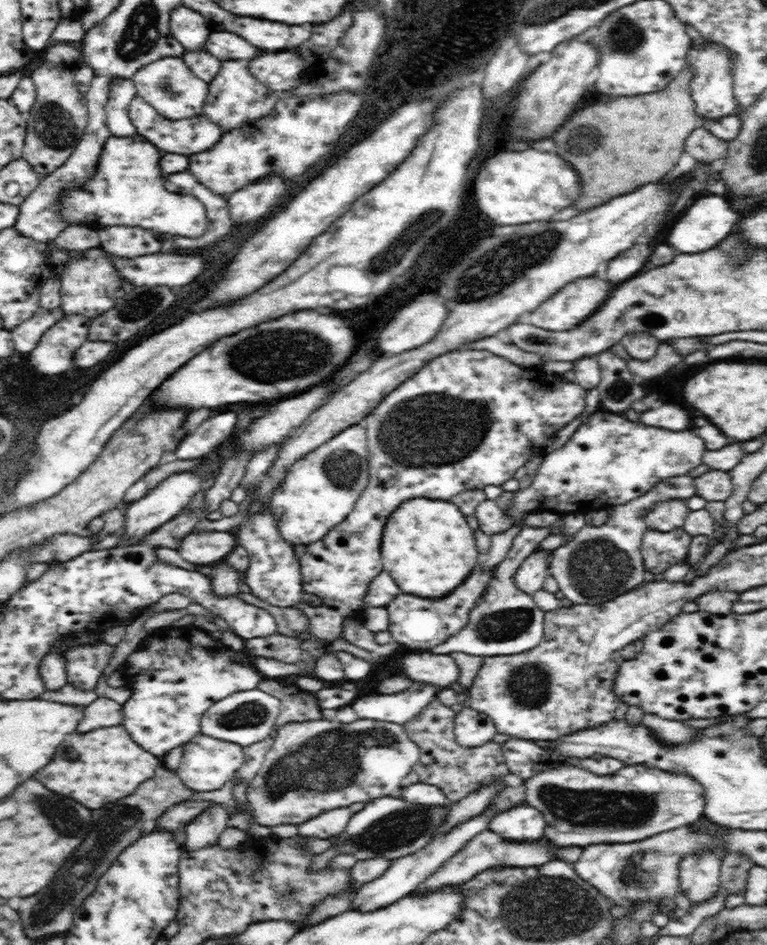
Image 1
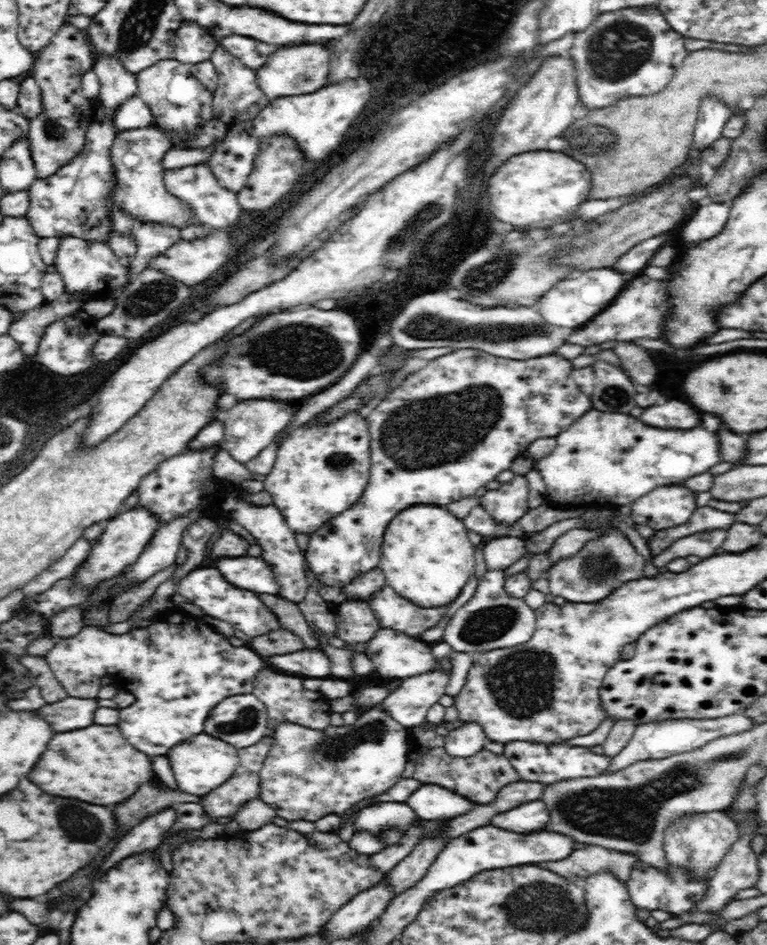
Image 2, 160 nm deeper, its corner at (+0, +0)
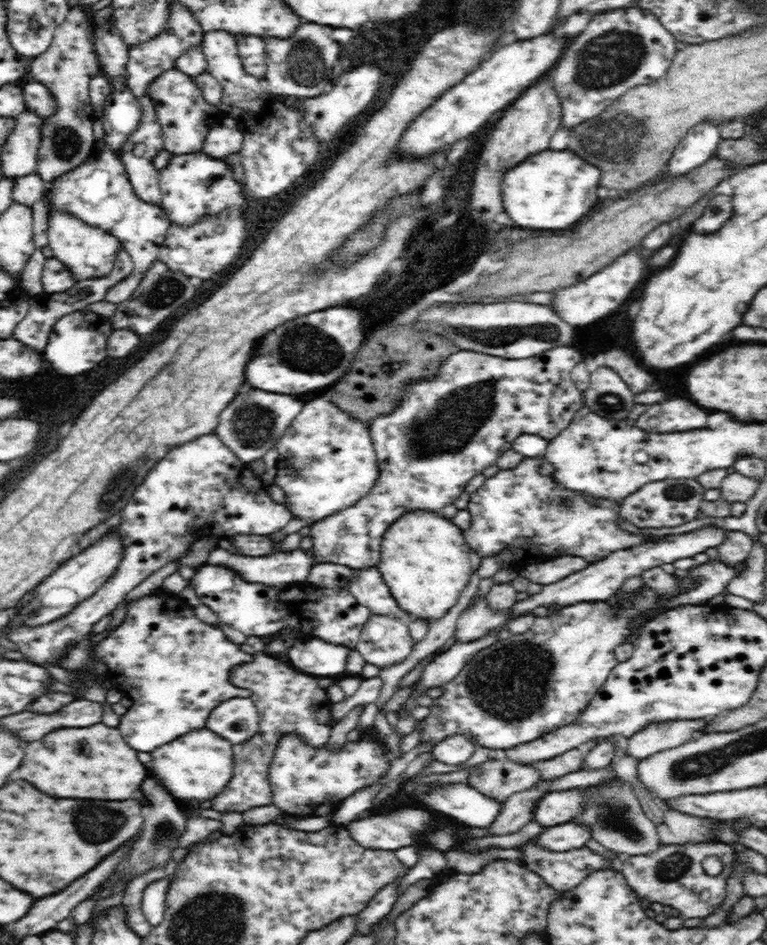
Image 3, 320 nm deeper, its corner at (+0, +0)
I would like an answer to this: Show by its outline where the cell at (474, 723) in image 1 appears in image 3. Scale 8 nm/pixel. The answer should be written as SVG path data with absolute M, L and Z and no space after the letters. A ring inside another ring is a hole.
M452 735L435 744L431 750L436 761L445 765L463 765L475 752L474 743L464 735Z

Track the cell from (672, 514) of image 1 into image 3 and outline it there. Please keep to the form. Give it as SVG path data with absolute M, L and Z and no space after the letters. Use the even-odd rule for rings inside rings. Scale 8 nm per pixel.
M697 479L654 480L640 490L626 496L619 506L619 516L640 530L643 528L674 528L697 518L705 492L704 486Z

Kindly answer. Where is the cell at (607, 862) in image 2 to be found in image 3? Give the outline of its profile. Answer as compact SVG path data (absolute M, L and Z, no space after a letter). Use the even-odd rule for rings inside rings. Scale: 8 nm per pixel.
M455 848L444 853L447 867L451 867L458 873L480 872L488 863L497 860L508 859L517 861L518 851L514 848L488 848L480 853L468 853Z

